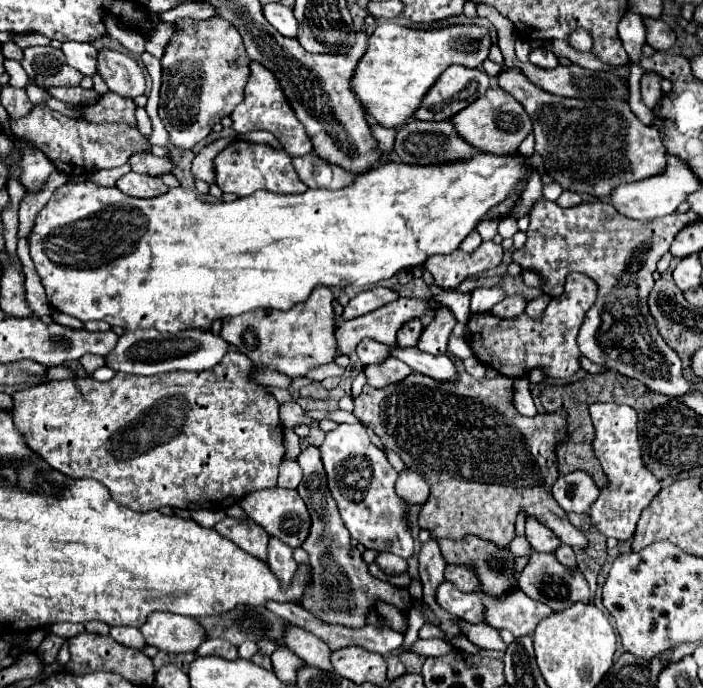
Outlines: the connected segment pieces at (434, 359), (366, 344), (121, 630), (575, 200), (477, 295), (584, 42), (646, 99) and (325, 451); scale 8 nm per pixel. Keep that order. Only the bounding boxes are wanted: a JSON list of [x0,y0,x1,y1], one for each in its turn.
[[391,347,457,383],[357,339,389,365],[111,627,145,649],[557,191,583,207],[471,287,505,311],[569,29,593,51],[641,73,661,107],[319,423,413,559]]

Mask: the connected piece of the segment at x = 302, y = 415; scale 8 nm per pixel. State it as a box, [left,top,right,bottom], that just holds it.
[279,401,313,429]

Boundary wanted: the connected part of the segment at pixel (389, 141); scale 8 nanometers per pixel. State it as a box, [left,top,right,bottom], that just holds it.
[365,115,397,155]

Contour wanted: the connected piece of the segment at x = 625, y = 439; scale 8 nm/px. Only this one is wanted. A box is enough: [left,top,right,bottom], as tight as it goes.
[589,403,661,541]

